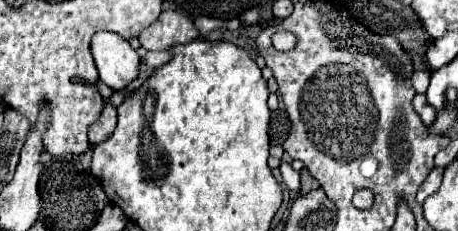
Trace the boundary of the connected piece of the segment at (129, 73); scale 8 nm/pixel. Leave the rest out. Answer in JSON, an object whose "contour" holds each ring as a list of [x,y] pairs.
{"contour":[[[97,32],[91,40],[91,56],[99,80],[111,90],[123,90],[137,78],[139,54],[115,32]]]}

